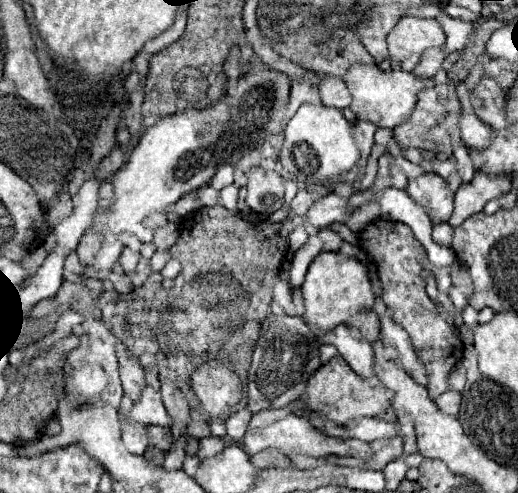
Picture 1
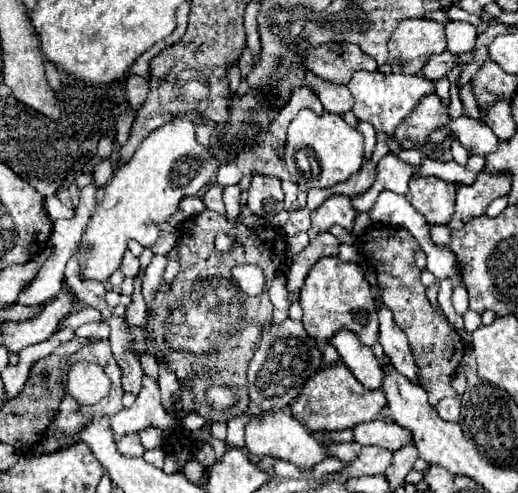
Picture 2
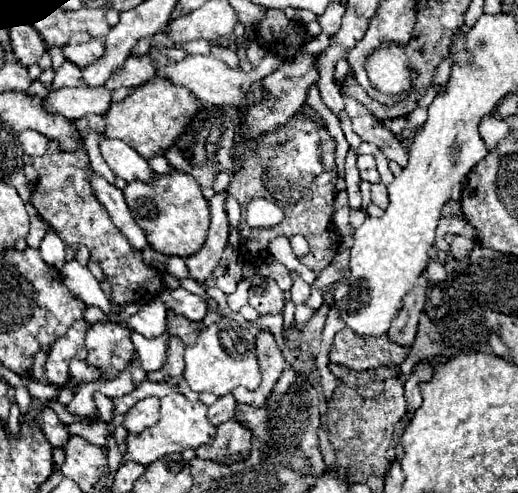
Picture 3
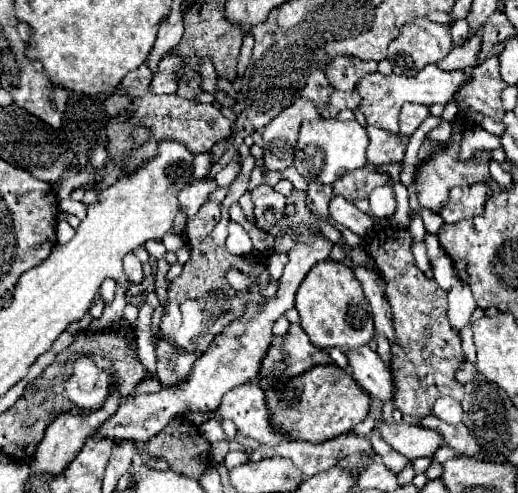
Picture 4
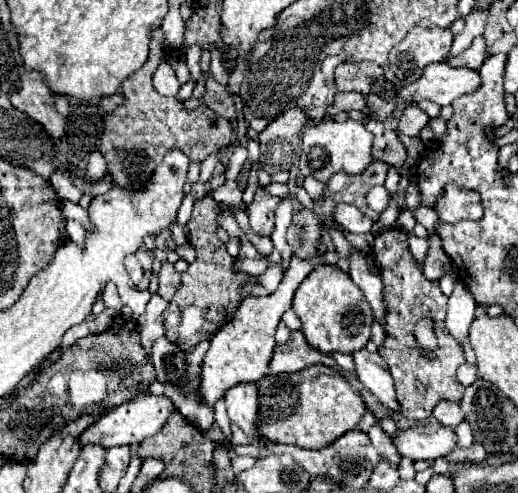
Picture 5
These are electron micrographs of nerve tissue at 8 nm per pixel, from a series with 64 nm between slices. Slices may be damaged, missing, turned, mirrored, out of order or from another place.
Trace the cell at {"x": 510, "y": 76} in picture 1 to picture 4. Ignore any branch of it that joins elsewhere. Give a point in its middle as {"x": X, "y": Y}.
{"x": 485, "y": 92}

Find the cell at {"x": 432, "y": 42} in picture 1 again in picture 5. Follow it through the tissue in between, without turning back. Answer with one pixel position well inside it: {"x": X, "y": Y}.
{"x": 421, "y": 47}

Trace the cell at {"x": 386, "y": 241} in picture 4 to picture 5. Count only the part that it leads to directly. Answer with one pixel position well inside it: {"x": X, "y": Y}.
{"x": 421, "y": 382}

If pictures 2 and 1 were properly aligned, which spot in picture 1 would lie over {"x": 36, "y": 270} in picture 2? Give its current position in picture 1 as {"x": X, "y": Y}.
{"x": 36, "y": 268}

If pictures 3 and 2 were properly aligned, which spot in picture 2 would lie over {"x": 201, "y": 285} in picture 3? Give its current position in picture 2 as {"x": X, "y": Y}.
{"x": 325, "y": 228}

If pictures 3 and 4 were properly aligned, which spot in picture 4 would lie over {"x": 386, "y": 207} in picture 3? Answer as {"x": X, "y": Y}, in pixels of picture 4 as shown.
{"x": 126, "y": 250}

